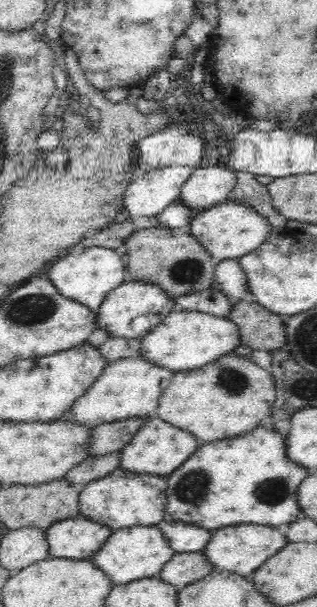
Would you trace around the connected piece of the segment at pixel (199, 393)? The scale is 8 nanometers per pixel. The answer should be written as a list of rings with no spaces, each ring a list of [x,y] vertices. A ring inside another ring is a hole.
[[[236,353],[198,369],[178,371],[161,395],[156,416],[188,430],[202,443],[242,435],[271,420],[276,401],[273,373]]]

